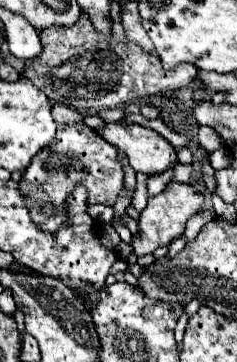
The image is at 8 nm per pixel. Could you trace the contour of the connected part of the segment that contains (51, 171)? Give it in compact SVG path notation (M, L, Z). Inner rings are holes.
M54 104L52 106L52 116L58 126L54 140L42 148L26 168L22 180L20 180L20 190L24 194L24 202L30 210L32 220L48 232L56 232L62 228L66 222L66 208L64 200L72 192L76 184L84 184L88 190L88 204L106 204L112 206L118 192L124 186L124 170L118 158L118 152L112 144L108 144L104 138L98 138L98 134L88 128L82 122L82 116L66 106ZM52 204L56 214L52 218L46 218L42 214L42 206Z

